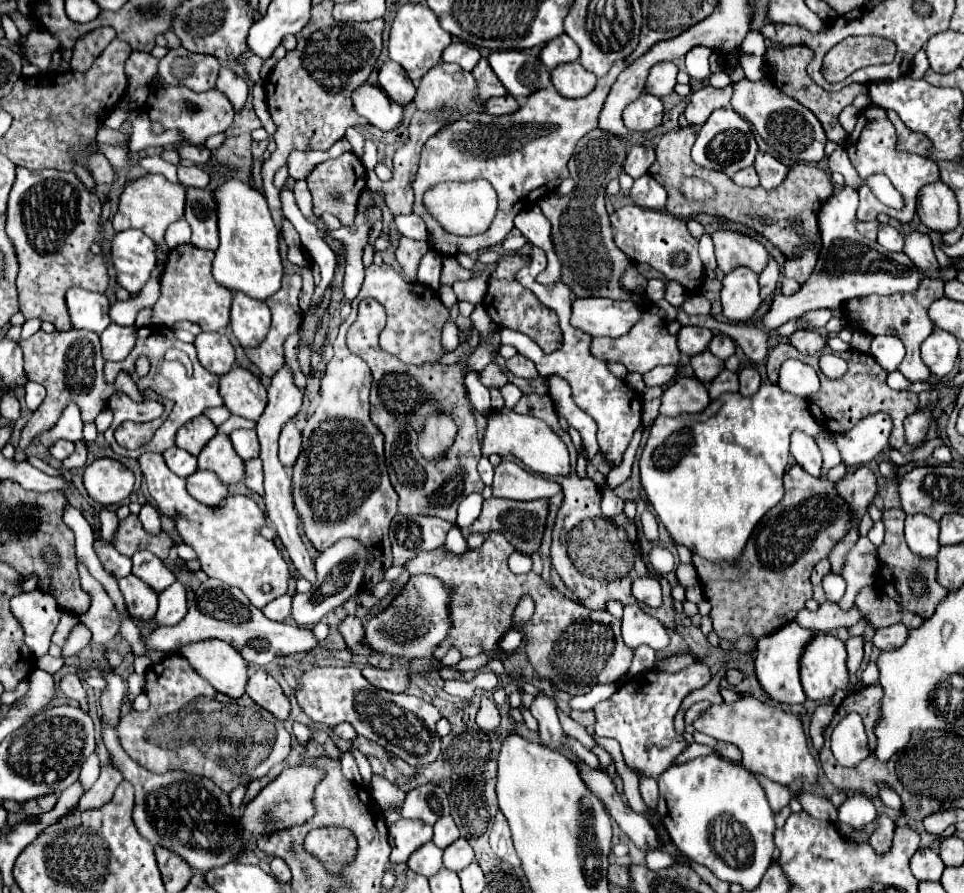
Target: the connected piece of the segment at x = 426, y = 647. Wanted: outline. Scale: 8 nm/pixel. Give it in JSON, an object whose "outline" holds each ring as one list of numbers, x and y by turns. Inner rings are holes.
{"outline":[[411,575,399,595,395,595,391,605,365,623,363,643,377,653,387,653,391,657,407,661,433,659,435,647,439,647,447,639,451,629,447,607,449,601,451,589,447,589,445,581,435,575]]}

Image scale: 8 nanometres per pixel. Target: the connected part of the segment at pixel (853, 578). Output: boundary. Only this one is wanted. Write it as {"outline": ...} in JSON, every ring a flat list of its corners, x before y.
{"outline":[[859,537,857,543,849,549,843,563,841,575,847,581,847,593,843,595,843,601,839,601,843,611,849,611,853,607,859,589,873,583,877,565,879,563,875,561,875,553,871,553,871,541,867,541,867,537]]}

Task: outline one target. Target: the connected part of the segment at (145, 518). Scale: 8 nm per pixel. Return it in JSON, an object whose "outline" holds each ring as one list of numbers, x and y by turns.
{"outline":[[145,503,145,505,141,507,139,519,141,519,141,523,143,523,143,527,145,527,145,531,147,531,147,533,151,533,151,535,161,533,161,521,159,521,159,513,157,513,157,509,155,509,153,505]]}

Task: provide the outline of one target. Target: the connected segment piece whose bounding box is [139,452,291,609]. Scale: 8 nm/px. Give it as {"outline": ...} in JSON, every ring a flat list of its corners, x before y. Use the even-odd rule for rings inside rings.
{"outline":[[144,453,139,457,139,469,159,511,175,521,181,539,195,549,201,561,201,569,209,577,217,577,223,583,237,583,237,587,241,587,249,601,259,609,263,609,269,601,277,599,279,595,287,593,287,585,291,579,289,565,275,547,275,543,261,537,259,531,267,525,267,517,265,511,261,511,251,497,231,495,221,507,207,507,187,493,185,479,177,477,165,465,162,454],[265,583,273,587,271,593,261,591,261,585]]}

